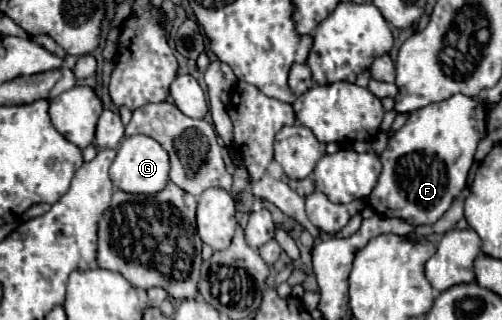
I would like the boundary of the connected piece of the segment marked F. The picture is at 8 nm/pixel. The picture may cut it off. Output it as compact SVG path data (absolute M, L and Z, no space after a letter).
M454 95L446 101L426 105L418 111L414 111L404 127L388 141L386 151L380 155L382 161L382 175L378 179L378 185L368 197L370 207L384 215L384 217L398 217L404 219L410 225L434 225L452 205L454 197L460 195L460 191L466 185L468 171L474 163L474 153L478 143L486 137L486 109L480 101L466 97L466 95Z

